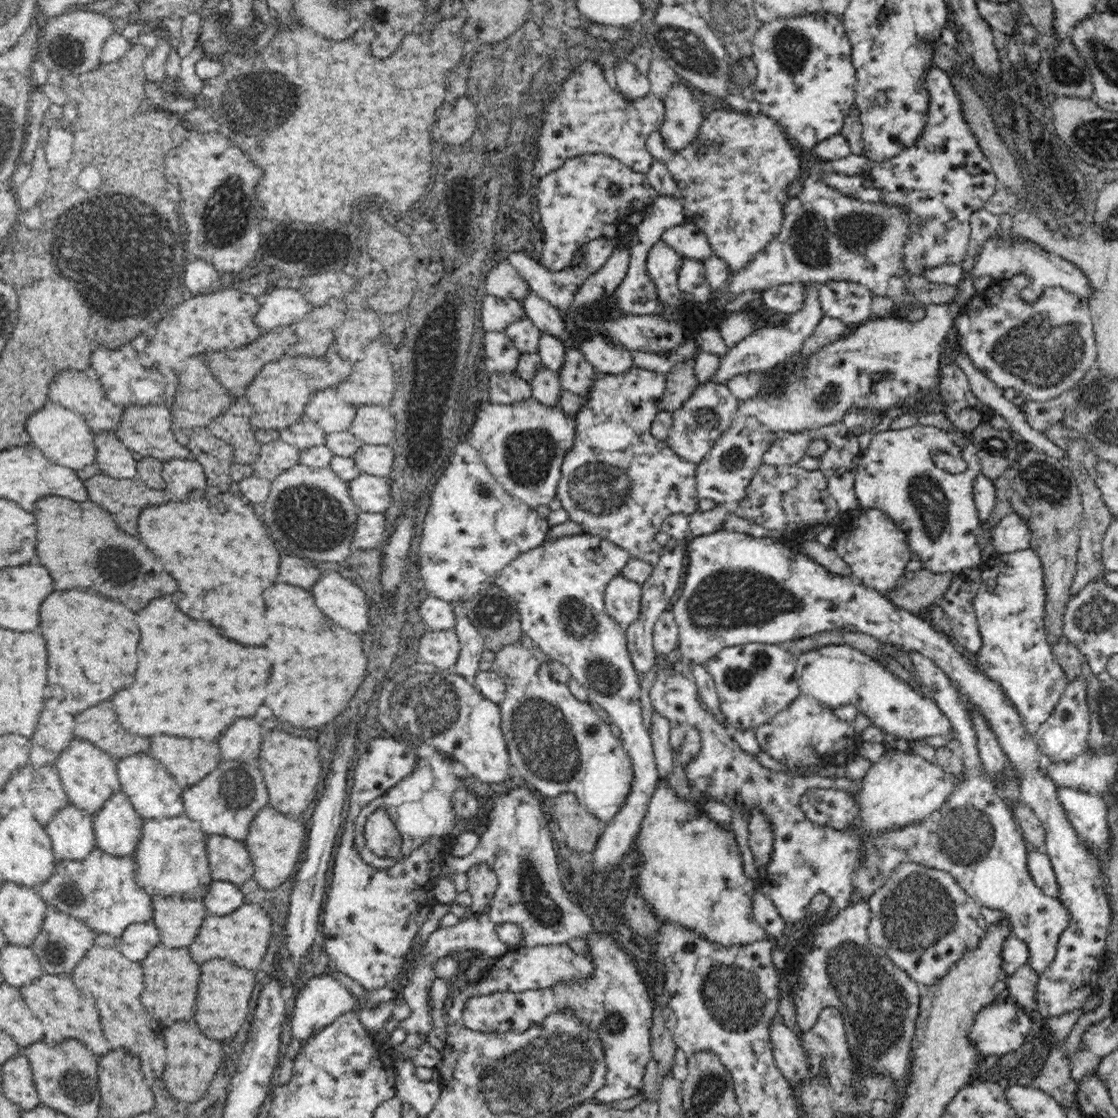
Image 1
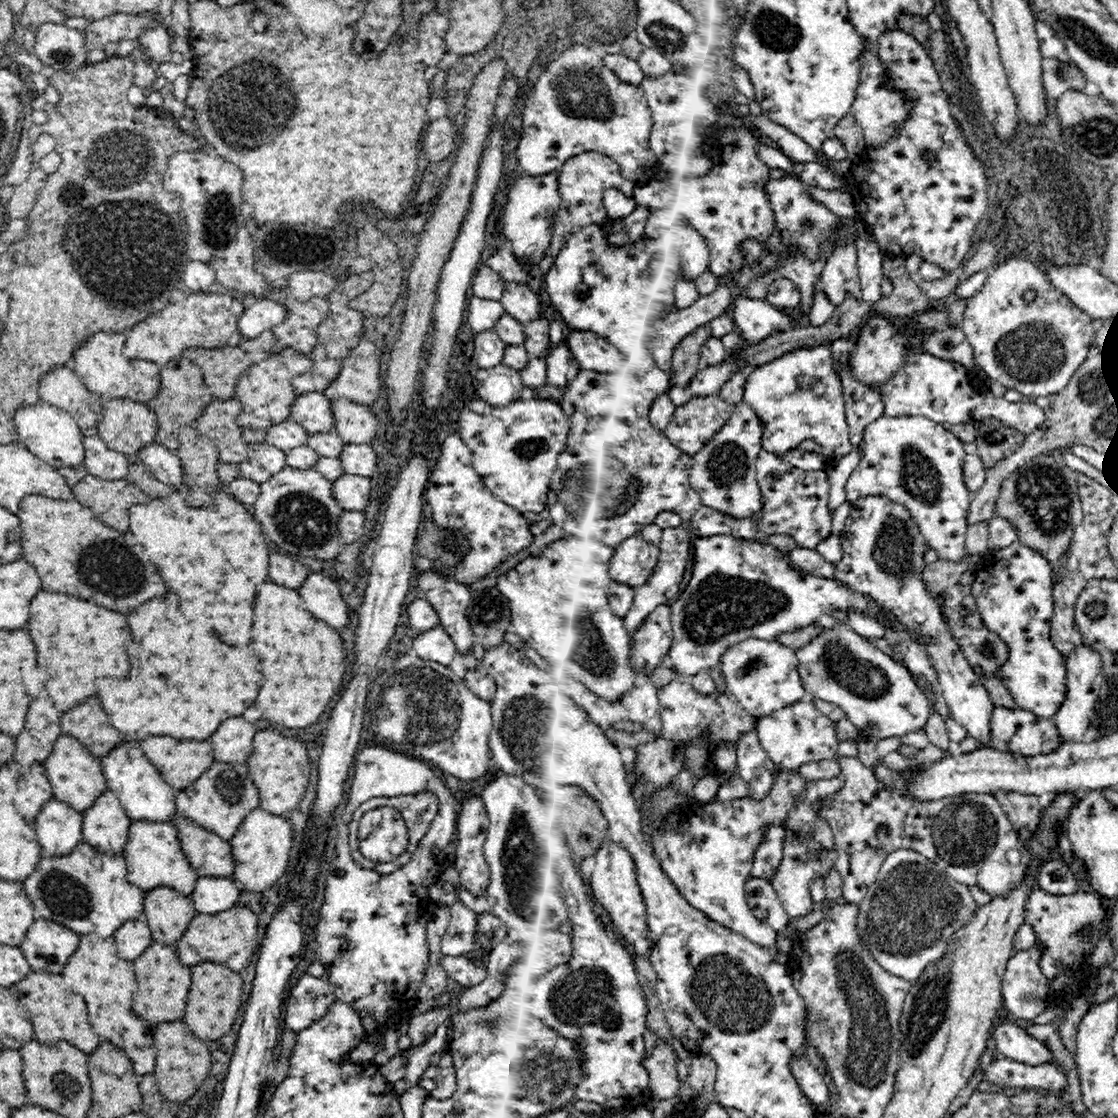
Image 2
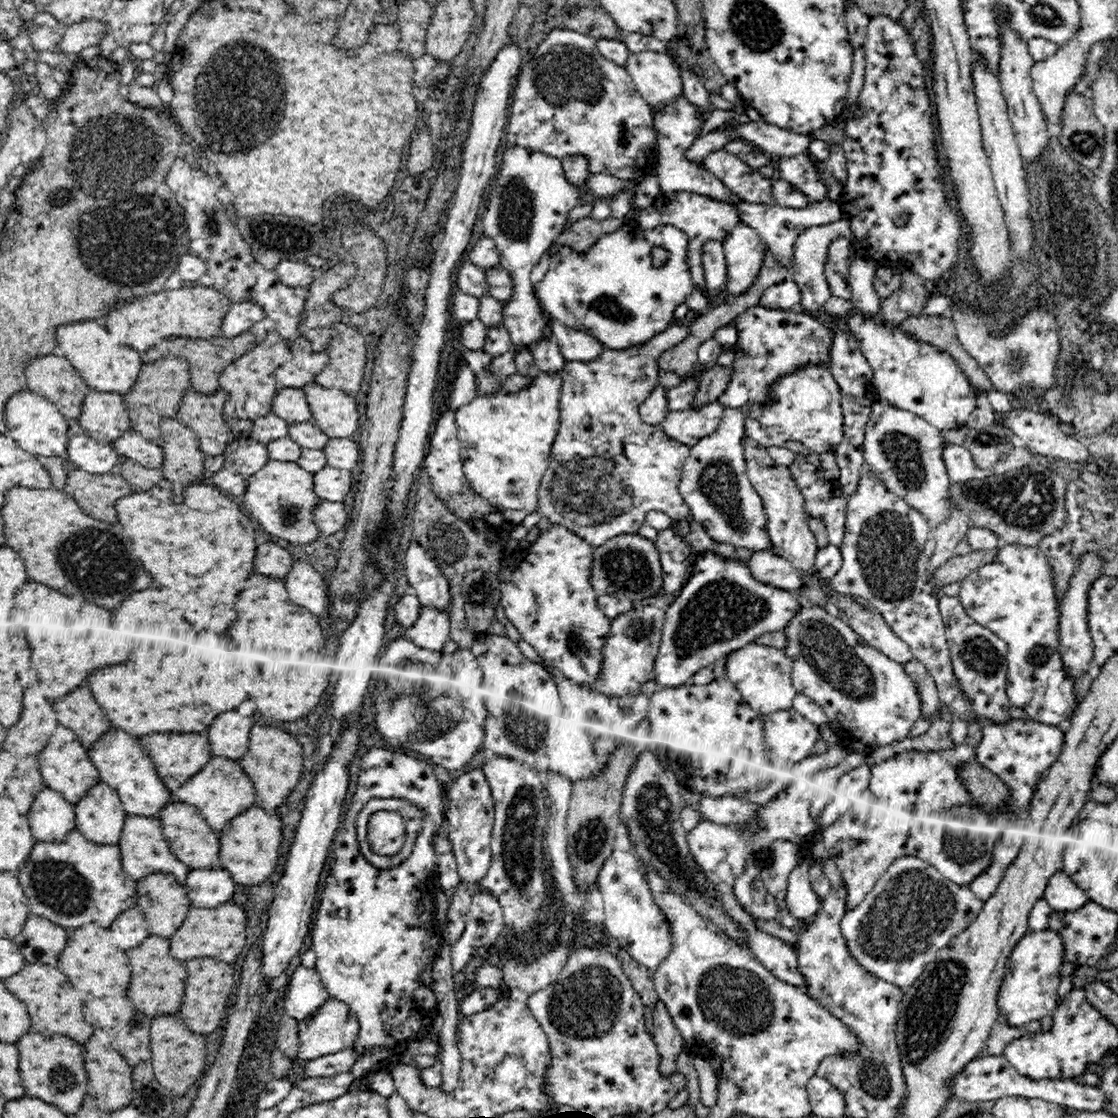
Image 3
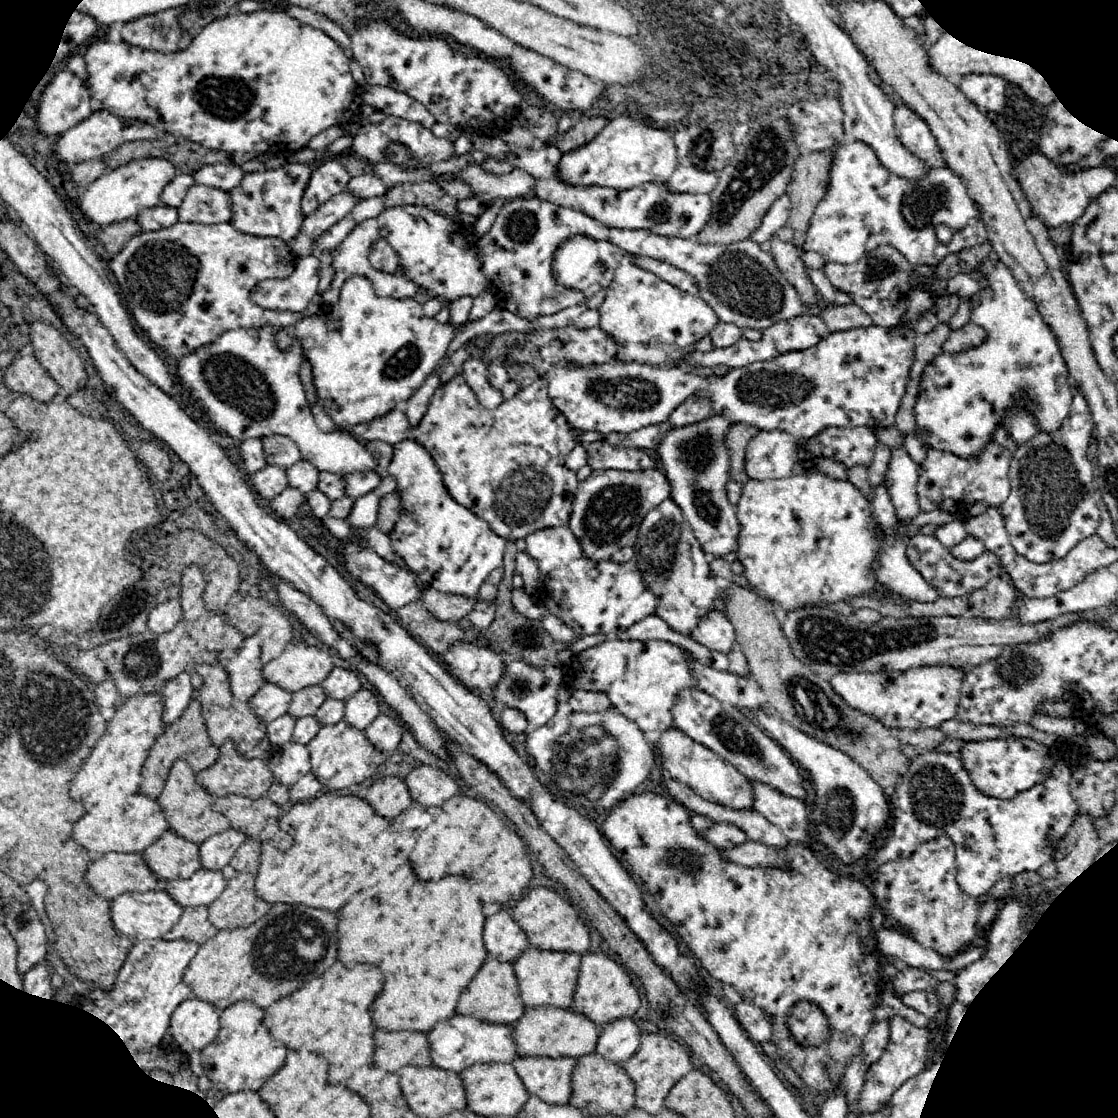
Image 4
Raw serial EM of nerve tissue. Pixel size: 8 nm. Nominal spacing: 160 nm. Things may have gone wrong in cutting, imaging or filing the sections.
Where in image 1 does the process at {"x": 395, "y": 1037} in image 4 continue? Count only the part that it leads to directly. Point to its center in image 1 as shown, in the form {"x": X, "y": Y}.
{"x": 99, "y": 725}

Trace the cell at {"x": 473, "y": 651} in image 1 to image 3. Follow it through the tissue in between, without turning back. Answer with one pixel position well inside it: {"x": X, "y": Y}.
{"x": 428, "y": 579}

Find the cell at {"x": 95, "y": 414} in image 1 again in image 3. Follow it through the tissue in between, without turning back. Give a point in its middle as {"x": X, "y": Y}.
{"x": 54, "y": 376}

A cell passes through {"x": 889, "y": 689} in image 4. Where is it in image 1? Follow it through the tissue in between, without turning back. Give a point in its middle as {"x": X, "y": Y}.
{"x": 560, "y": 587}

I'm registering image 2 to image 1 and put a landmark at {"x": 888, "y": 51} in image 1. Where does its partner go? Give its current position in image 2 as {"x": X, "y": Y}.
{"x": 889, "y": 47}

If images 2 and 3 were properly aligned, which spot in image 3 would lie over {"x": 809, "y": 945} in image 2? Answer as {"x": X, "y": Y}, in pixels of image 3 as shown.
{"x": 812, "y": 950}

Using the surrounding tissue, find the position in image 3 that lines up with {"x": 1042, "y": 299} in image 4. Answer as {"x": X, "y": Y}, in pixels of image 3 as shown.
{"x": 1044, "y": 806}

